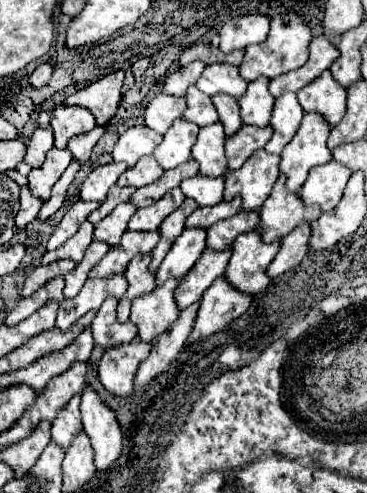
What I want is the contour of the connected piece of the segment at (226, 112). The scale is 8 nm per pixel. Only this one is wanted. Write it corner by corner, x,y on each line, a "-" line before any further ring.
214,96
212,102
214,102
216,110
218,110
220,122
224,126
224,134
232,136
242,126
240,112
238,112
238,102
232,96

